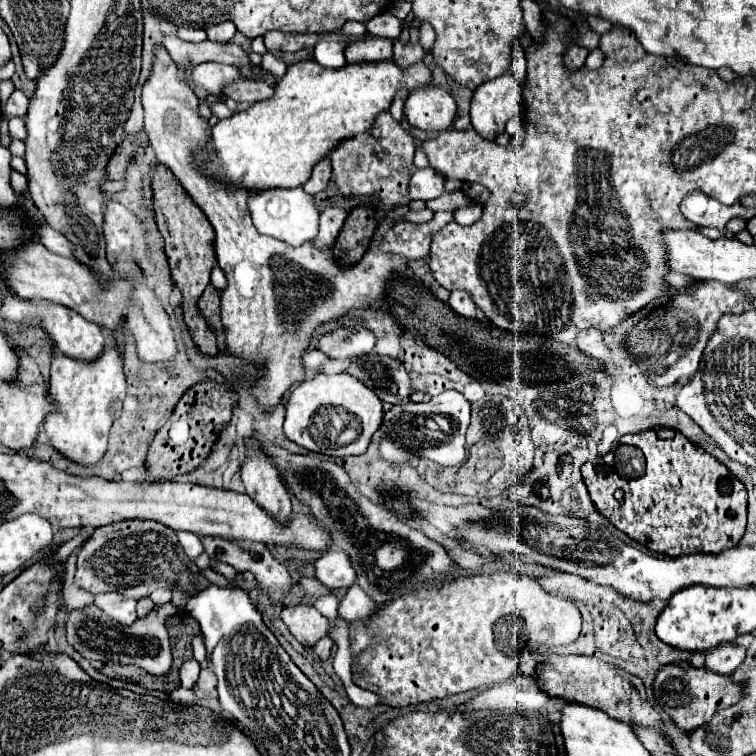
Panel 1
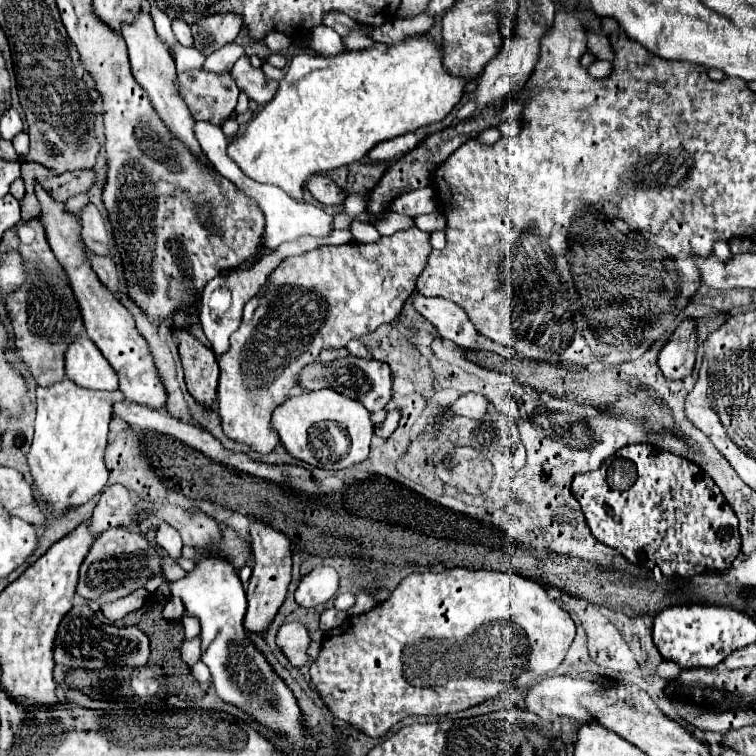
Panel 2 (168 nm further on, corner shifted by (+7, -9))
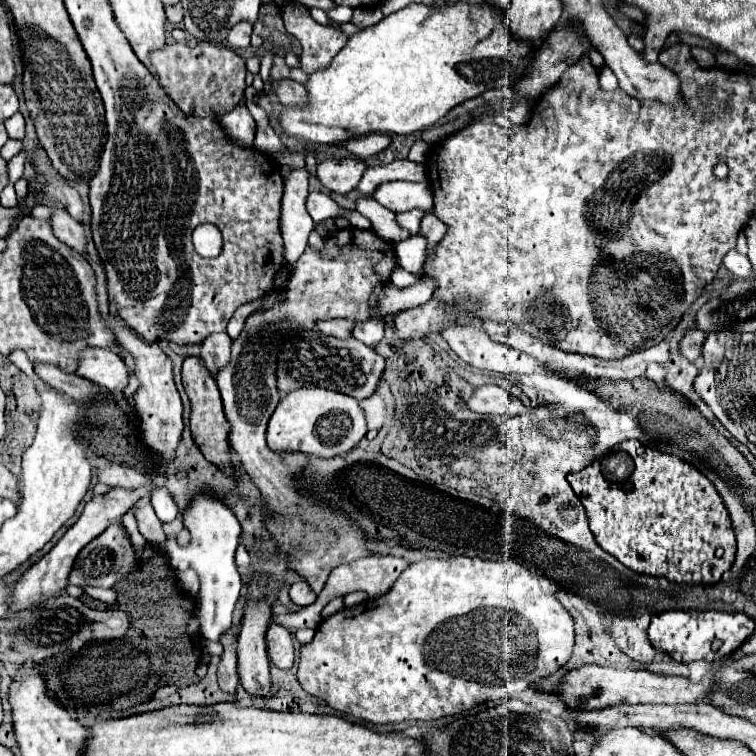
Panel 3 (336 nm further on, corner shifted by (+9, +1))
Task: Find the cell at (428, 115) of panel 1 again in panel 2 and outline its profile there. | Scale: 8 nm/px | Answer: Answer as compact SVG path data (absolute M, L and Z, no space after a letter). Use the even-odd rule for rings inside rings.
M410 132L410 134L398 136L398 138L392 138L392 140L380 142L378 146L374 146L374 148L368 152L368 162L376 164L376 162L392 160L392 158L402 156L402 154L410 152L412 148L416 148L418 142L420 142L420 140L418 140L418 134L416 134L416 132Z

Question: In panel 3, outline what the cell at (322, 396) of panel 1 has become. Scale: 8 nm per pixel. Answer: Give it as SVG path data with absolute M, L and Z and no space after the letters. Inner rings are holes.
M300 388L286 394L268 422L268 446L278 452L304 452L318 458L334 458L350 452L368 432L358 400L326 388Z

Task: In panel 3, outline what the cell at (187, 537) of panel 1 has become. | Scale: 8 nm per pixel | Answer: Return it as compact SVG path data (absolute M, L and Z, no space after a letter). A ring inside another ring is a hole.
M160 486L156 492L152 492L150 502L152 502L154 512L156 512L156 516L158 516L158 520L160 520L162 524L164 524L164 522L172 522L172 520L178 516L176 502L174 502L172 496L168 494L166 486Z

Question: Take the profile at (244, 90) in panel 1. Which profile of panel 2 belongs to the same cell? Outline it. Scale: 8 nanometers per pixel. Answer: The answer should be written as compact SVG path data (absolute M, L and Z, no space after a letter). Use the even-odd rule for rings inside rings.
M196 68L196 70L190 70L190 72L184 72L184 74L178 74L176 78L176 92L180 94L180 98L186 102L192 118L198 122L198 120L206 120L210 124L224 124L234 108L236 108L236 102L238 102L238 86L232 78L230 72L224 72L224 74L214 74L214 72L208 72L204 68Z

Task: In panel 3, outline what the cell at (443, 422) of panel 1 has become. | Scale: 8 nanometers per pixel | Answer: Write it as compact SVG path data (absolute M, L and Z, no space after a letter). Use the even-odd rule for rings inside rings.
M480 386L468 398L468 408L478 414L506 414L508 410L508 392L500 386Z

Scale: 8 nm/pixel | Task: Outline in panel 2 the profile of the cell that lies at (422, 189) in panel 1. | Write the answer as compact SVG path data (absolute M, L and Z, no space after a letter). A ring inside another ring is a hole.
M420 188L420 190L400 194L398 198L394 198L390 208L392 208L392 212L398 212L398 214L404 214L410 218L430 214L432 210L436 210L434 190L432 188Z

